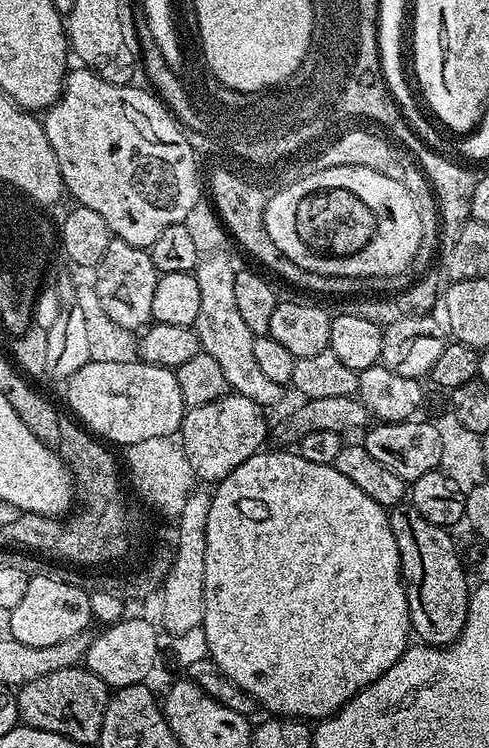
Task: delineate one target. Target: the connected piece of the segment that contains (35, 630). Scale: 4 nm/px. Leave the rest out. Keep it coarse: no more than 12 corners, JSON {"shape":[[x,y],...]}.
{"shape":[[44,574],[7,616],[11,639],[54,646],[93,623],[89,593]]}

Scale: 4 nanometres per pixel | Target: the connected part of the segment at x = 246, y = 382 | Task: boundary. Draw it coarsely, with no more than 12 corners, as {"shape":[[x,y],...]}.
{"shape":[[205,255],[194,273],[194,325],[225,385],[261,406],[285,385],[254,359],[256,337],[234,302],[238,268]]}

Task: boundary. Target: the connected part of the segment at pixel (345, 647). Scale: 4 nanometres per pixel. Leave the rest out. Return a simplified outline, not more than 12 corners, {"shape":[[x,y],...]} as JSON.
{"shape":[[255,452],[206,522],[207,655],[319,722],[410,647],[388,512]]}

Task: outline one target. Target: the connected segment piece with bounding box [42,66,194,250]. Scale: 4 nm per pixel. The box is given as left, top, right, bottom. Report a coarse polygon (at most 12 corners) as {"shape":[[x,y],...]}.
{"shape":[[80,66],[43,113],[67,195],[148,250],[190,194]]}

